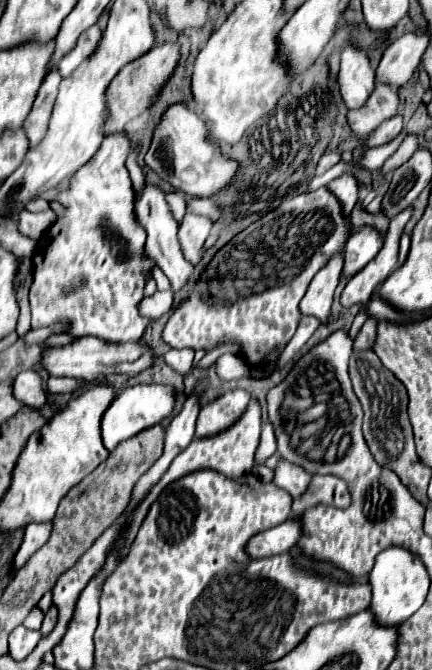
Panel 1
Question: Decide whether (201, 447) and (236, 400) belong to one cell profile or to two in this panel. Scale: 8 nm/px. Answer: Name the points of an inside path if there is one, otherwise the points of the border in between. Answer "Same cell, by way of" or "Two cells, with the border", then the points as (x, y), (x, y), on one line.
Two cells, with the border (196, 437), (211, 436), (228, 428), (231, 423), (236, 422), (246, 411), (251, 399)

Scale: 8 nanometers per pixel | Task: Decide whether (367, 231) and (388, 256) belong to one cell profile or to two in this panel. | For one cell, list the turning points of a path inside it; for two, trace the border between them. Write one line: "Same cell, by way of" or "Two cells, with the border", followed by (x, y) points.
Two cells, with the border (353, 276), (356, 272), (363, 270), (364, 266), (367, 266), (368, 262), (371, 262), (378, 255), (378, 252), (380, 252), (384, 245), (385, 233)

